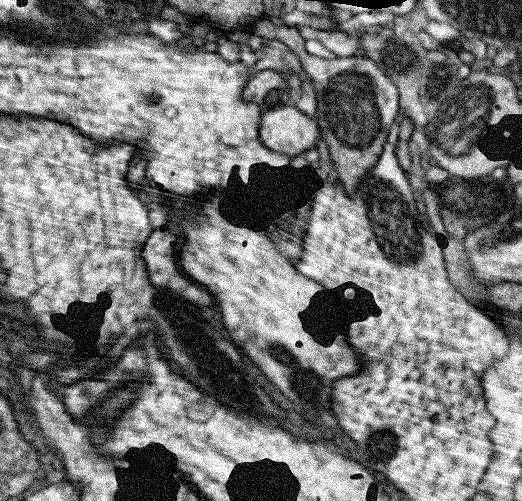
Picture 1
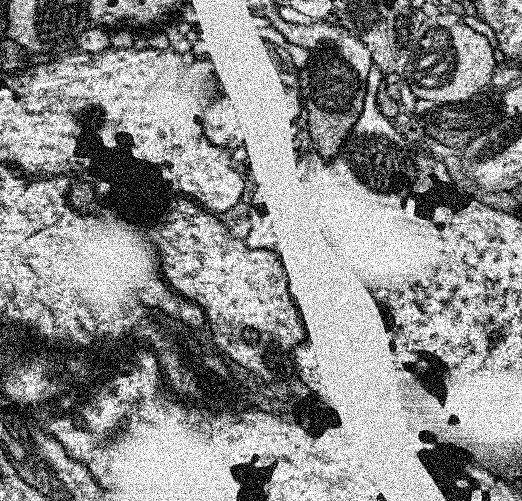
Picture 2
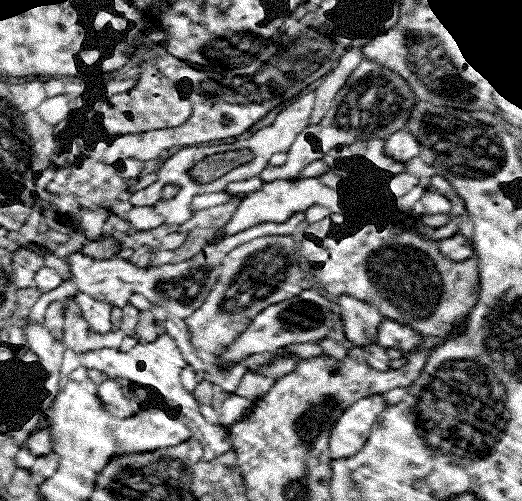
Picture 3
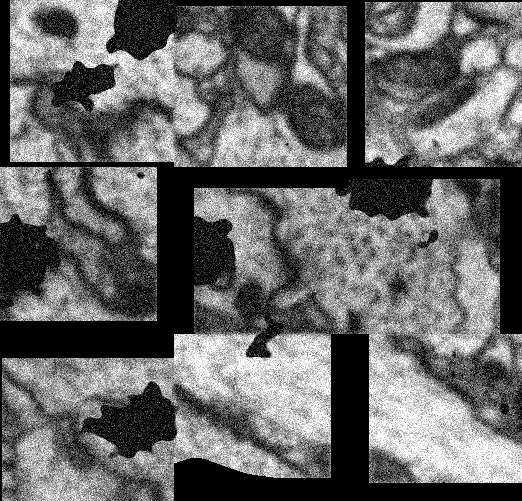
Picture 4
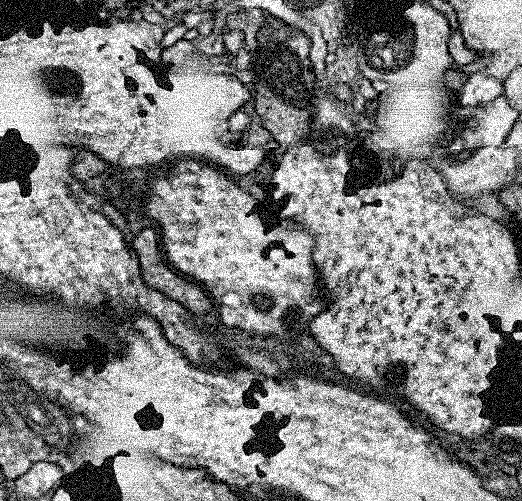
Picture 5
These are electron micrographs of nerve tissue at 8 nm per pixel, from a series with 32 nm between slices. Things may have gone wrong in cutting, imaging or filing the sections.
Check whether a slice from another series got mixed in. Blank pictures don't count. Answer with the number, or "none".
3

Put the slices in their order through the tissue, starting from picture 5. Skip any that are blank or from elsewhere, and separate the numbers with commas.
5, 4, 2, 1

